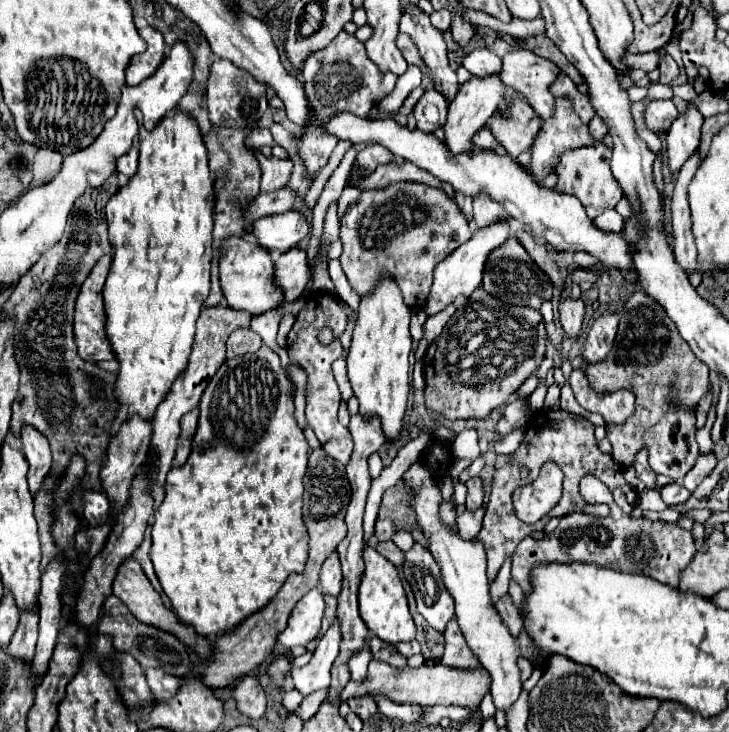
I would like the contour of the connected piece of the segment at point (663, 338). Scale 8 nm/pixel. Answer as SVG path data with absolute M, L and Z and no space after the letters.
M637 290L627 300L619 316L619 330L609 356L601 364L589 364L589 368L585 368L585 376L595 392L611 394L617 390L631 390L637 398L635 412L627 422L605 426L607 438L613 446L611 456L621 466L633 464L635 452L643 448L641 436L645 428L651 428L657 418L665 414L665 408L669 408L667 394L669 380L673 376L677 380L681 402L687 406L697 406L709 386L709 368L699 358L695 358L689 344L685 344L685 340L677 332L675 324L669 320L669 316L665 316L663 308L657 302L649 300L649 296L645 296L641 290Z

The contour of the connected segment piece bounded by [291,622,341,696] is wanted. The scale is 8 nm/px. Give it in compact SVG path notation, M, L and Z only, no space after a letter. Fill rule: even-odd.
M335 622L329 632L319 640L319 646L311 658L311 662L303 668L293 668L293 684L295 688L303 694L309 696L311 692L319 690L319 688L329 688L331 676L331 664L337 658L337 648L341 642L341 632L339 632L339 624Z

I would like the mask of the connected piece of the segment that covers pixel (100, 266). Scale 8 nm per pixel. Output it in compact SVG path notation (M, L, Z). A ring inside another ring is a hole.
M103 256L95 268L91 270L91 274L87 276L87 280L81 284L77 302L75 302L75 316L73 316L73 334L75 334L75 344L77 344L77 354L87 360L87 362L101 362L101 360L113 360L115 354L111 350L111 344L105 336L105 310L103 310L103 284L107 278L107 272L111 268L111 256Z

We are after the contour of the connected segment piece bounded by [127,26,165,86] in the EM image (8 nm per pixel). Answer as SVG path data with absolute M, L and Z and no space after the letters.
M145 26L139 28L139 36L147 42L147 50L143 54L133 56L127 68L127 86L137 86L145 78L149 78L165 60L165 42L159 30Z

